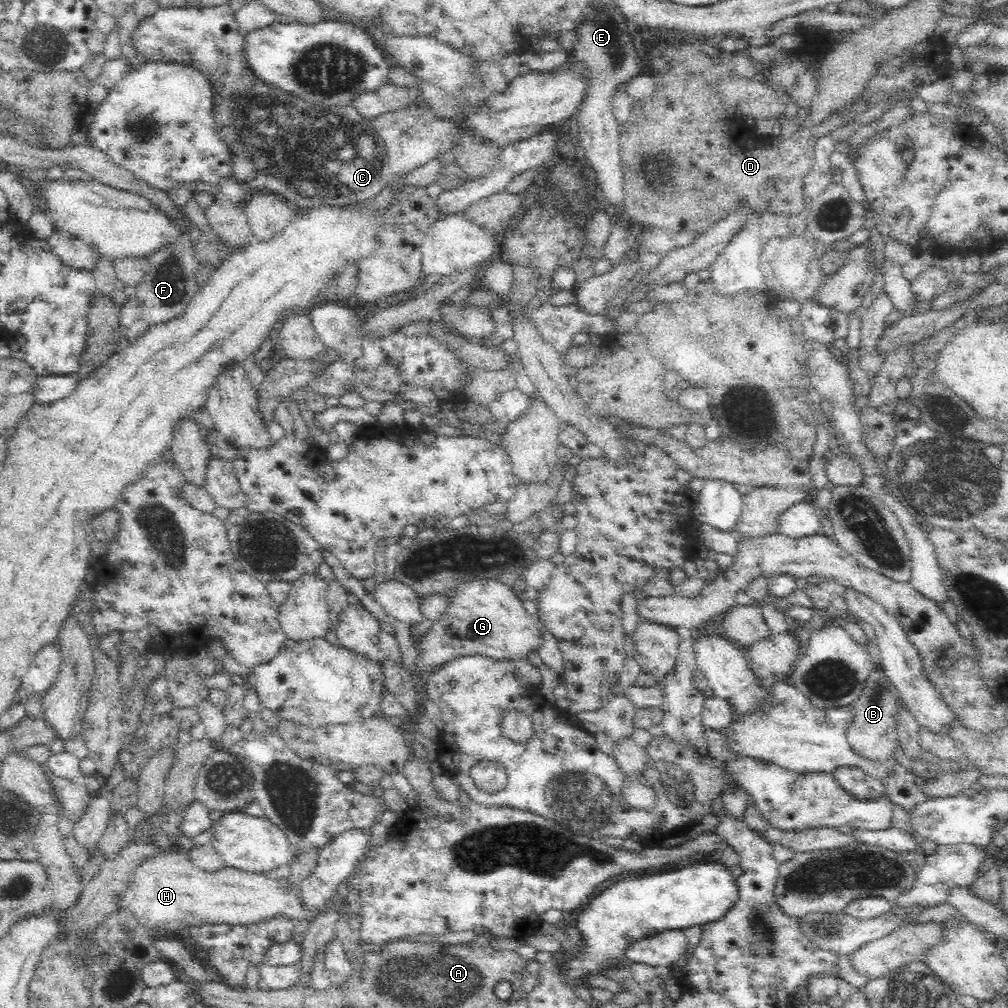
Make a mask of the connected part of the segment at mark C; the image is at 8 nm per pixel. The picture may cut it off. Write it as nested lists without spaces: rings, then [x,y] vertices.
[[[228,2],[220,6],[202,7],[202,8],[158,8],[152,16],[144,18],[138,22],[138,26],[132,30],[132,46],[136,48],[138,54],[146,60],[175,60],[180,61],[186,65],[193,65],[206,72],[206,75],[212,79],[214,85],[214,104],[215,104],[215,118],[217,121],[218,132],[222,139],[226,141],[226,146],[230,149],[230,161],[232,161],[233,176],[236,180],[240,181],[244,187],[248,187],[250,193],[276,193],[283,196],[295,209],[310,208],[318,205],[349,205],[354,201],[364,201],[372,199],[379,194],[386,184],[390,181],[399,179],[399,176],[405,176],[415,168],[423,166],[429,160],[434,159],[442,152],[448,152],[456,140],[456,129],[449,120],[438,118],[426,108],[421,102],[418,104],[409,103],[401,109],[393,112],[386,112],[376,119],[364,119],[358,115],[358,112],[351,106],[338,107],[338,108],[322,108],[322,106],[312,106],[308,108],[308,104],[304,100],[296,100],[290,98],[290,94],[276,90],[263,82],[259,82],[253,75],[253,72],[247,68],[244,59],[244,37],[240,33],[238,23],[234,19],[230,11],[231,4]]]

